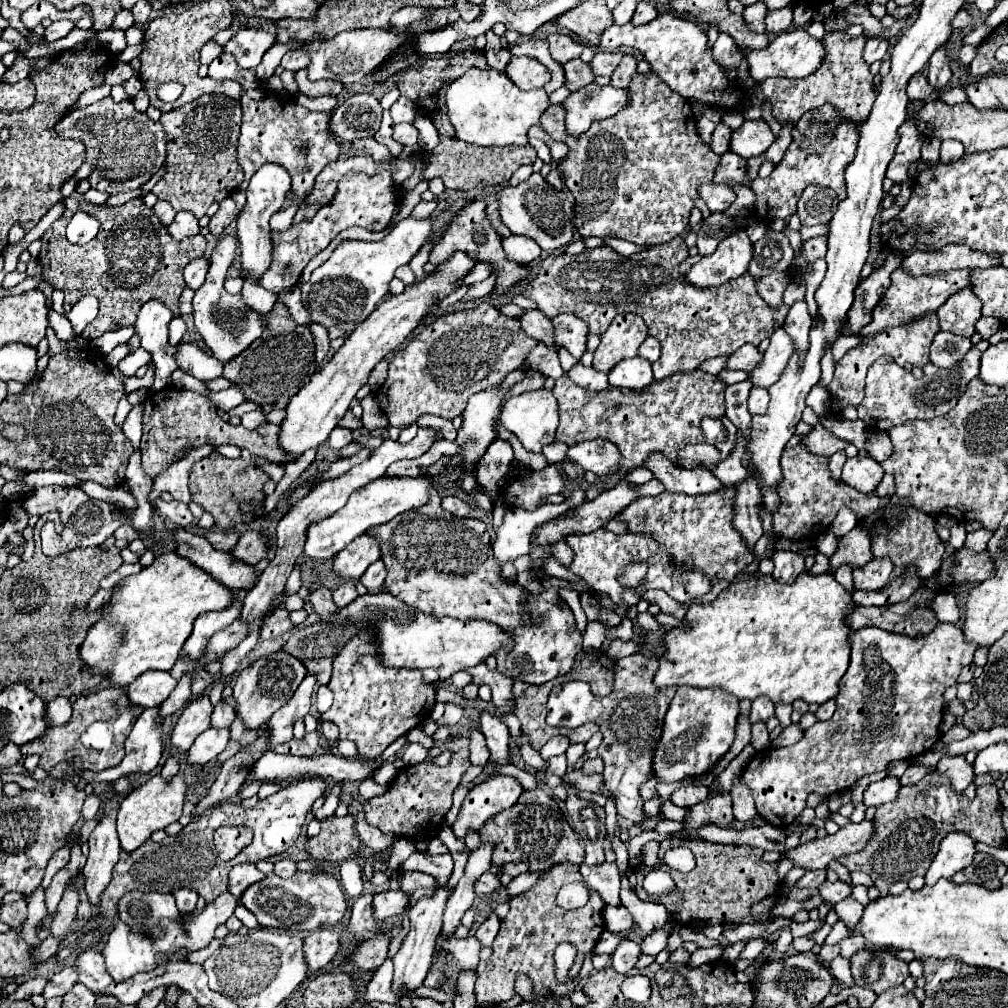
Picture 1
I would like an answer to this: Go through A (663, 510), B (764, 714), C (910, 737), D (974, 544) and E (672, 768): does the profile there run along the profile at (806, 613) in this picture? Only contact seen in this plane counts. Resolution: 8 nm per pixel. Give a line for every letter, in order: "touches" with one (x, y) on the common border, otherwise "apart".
A: touches (719, 591)
B: touches (766, 697)
C: touches (848, 664)
D: apart
E: touches (711, 687)

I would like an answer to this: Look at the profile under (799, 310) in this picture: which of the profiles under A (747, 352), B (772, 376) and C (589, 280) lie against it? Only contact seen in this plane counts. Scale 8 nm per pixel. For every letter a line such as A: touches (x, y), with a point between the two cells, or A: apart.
A: apart
B: touches (790, 338)
C: touches (785, 317)

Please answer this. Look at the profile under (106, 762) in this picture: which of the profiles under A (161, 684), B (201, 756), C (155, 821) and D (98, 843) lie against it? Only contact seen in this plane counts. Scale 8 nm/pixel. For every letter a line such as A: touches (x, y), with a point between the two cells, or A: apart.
A: touches (130, 702)
B: apart
C: apart
D: apart

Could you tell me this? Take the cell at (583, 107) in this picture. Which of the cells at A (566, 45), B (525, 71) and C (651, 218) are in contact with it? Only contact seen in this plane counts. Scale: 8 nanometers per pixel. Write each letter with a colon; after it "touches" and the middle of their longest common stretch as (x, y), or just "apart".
A: apart
B: apart
C: touches (594, 120)

